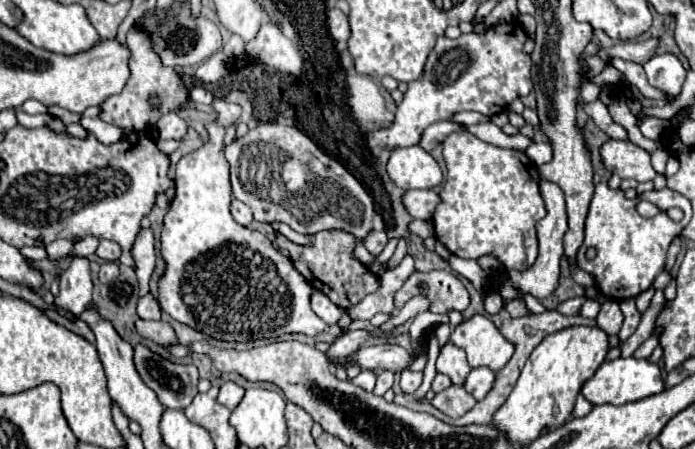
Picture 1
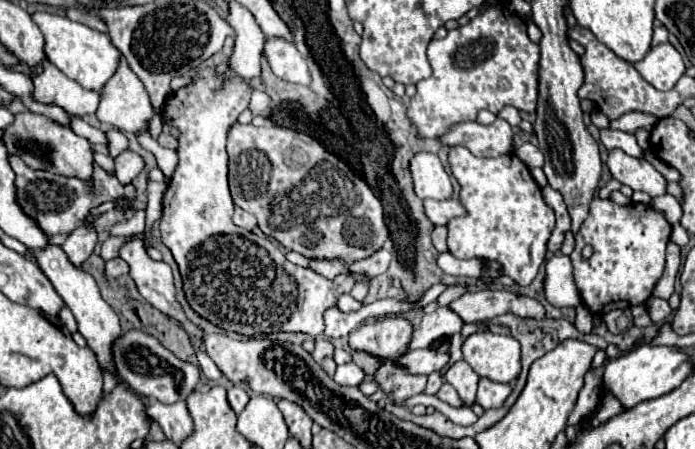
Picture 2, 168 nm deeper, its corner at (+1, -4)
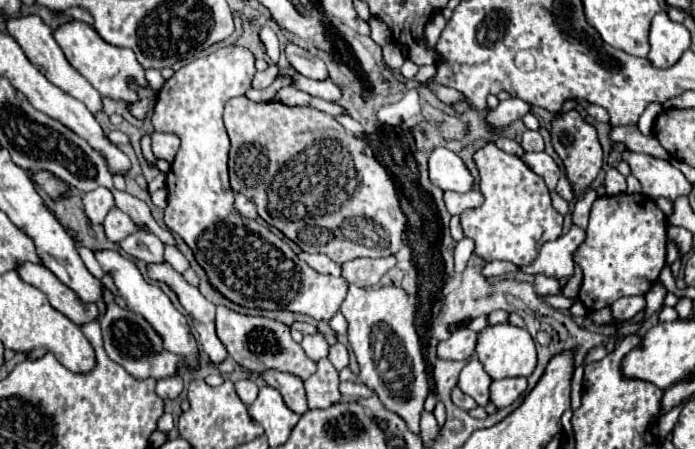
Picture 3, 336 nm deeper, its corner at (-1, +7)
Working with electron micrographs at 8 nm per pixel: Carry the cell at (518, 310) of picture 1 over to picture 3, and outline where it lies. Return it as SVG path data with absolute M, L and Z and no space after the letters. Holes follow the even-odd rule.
M555 294L555 296L545 296L545 298L541 298L545 304L549 304L549 306L553 306L553 308L559 308L559 310L569 310L575 302L577 302L577 298L567 298L567 296L563 296L563 294Z

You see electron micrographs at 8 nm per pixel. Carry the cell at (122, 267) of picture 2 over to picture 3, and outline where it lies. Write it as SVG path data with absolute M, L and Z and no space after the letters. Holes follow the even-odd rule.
M135 232L127 236L121 244L121 250L129 256L143 262L161 262L163 260L163 242L157 240L151 232Z

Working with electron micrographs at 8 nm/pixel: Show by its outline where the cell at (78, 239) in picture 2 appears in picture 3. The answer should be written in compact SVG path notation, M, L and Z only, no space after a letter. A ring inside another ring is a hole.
M97 188L83 196L83 210L89 224L103 224L109 208L113 208L113 196L107 188Z

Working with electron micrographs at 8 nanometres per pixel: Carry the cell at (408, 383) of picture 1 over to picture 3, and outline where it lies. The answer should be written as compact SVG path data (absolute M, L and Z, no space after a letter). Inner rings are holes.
M351 284L341 314L349 324L349 344L361 366L357 382L373 388L387 410L399 414L413 432L419 432L419 414L429 392L429 378L415 328L415 308L409 304L407 292L395 286L365 290Z

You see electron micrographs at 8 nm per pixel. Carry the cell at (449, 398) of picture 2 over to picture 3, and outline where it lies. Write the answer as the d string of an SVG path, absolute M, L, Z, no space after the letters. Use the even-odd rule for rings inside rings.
M457 386L451 390L451 400L453 400L453 404L455 404L455 406L459 406L459 408L463 408L463 410L471 410L471 408L475 408L475 406L477 406L477 404L475 404L475 400L473 400L471 396L463 394Z

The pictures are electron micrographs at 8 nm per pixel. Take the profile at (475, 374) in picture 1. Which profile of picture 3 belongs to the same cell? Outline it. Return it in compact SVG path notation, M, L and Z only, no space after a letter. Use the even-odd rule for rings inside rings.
M505 378L505 380L493 380L489 386L491 402L497 408L505 408L513 404L527 388L527 378Z

